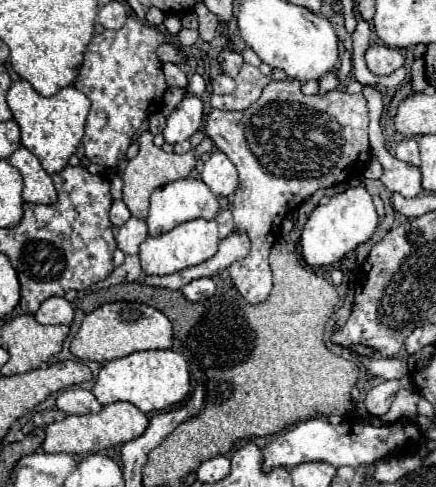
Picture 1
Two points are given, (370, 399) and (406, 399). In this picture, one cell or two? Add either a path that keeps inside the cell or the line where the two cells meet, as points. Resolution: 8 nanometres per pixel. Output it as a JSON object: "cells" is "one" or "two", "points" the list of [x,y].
{"cells":"two","points":[[378,418],[389,411],[399,390],[415,388]]}

